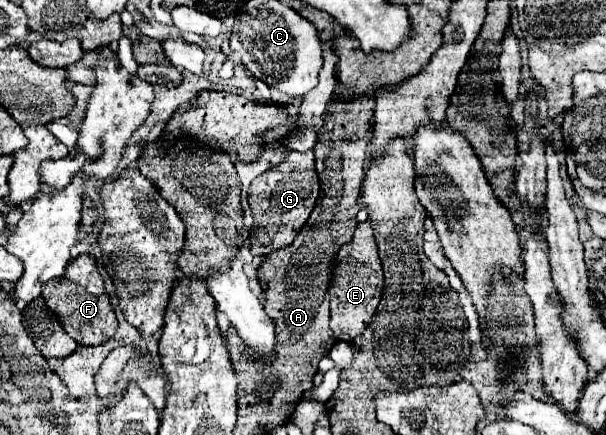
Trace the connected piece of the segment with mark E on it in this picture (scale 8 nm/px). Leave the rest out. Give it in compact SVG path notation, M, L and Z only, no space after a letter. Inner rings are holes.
M364 221L356 227L354 239L346 245L340 247L332 271L332 283L330 283L330 327L334 335L340 341L352 343L354 337L358 337L366 325L370 323L380 297L382 297L382 287L384 287L384 273L380 267L380 257L378 257L378 247L372 235L372 225L370 221Z

